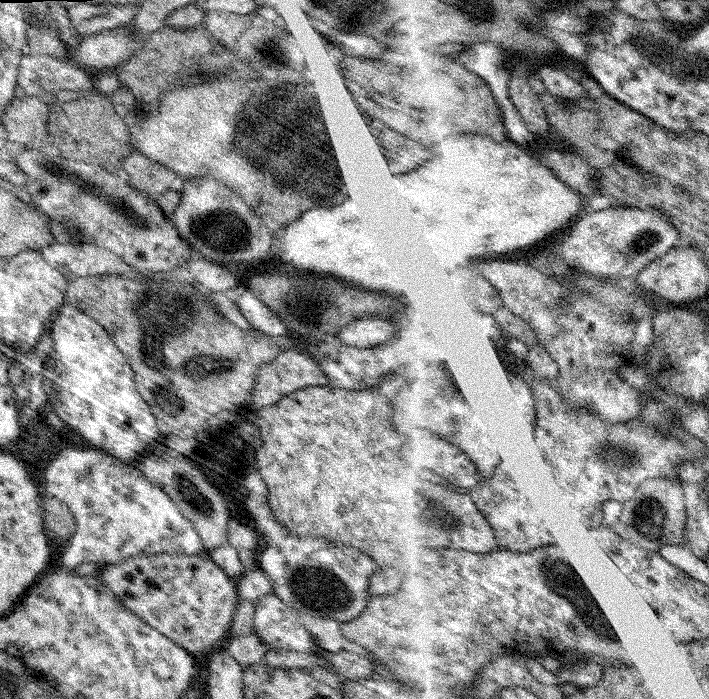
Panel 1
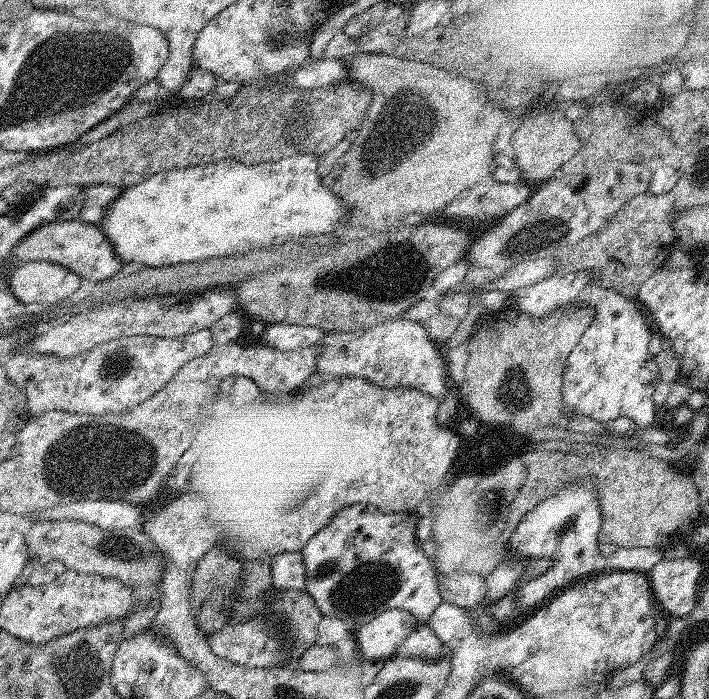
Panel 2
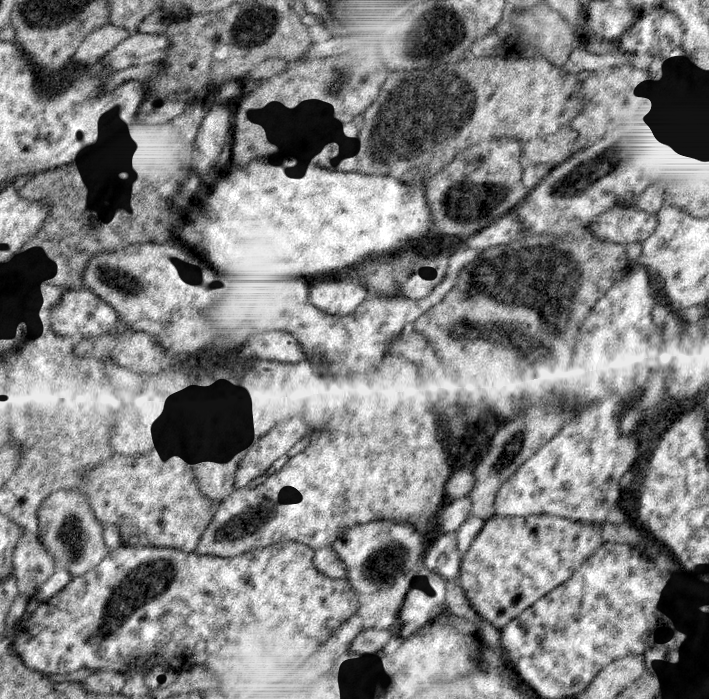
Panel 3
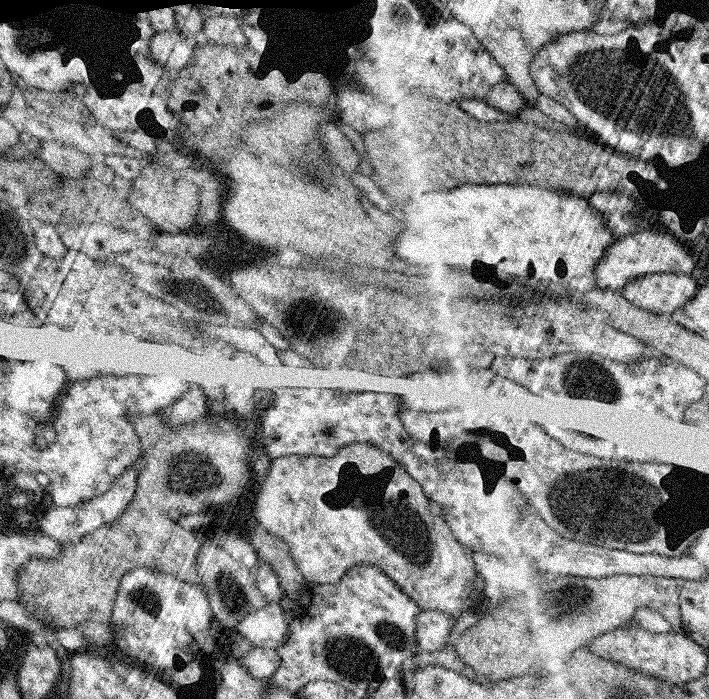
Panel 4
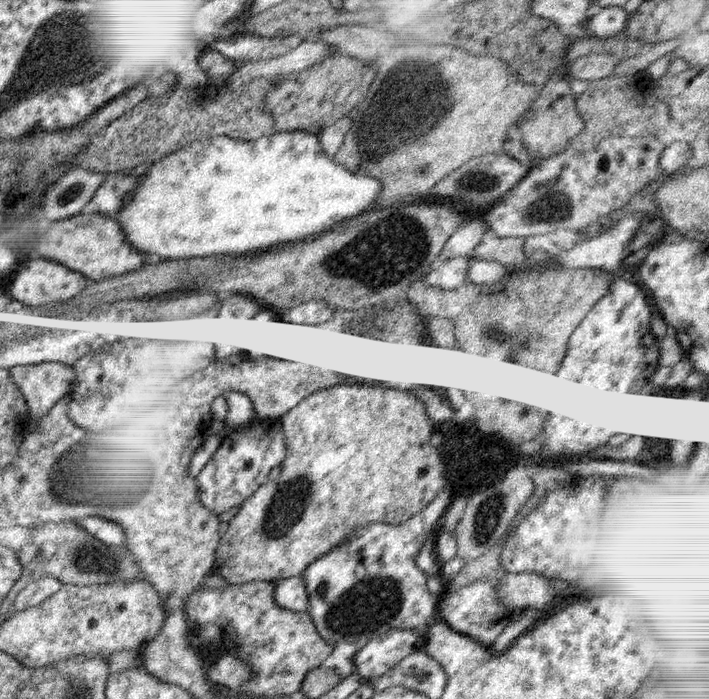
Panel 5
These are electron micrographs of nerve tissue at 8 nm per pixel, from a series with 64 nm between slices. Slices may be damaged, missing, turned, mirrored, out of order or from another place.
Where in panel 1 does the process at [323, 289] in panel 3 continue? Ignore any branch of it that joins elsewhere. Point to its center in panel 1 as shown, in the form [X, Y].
[367, 333]

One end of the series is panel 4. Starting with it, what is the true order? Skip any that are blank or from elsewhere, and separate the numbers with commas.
4, 2, 5, 1, 3

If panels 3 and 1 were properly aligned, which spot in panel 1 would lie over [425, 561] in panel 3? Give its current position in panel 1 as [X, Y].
[275, 587]

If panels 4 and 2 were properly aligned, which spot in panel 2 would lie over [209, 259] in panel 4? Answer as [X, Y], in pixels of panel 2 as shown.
[498, 211]

